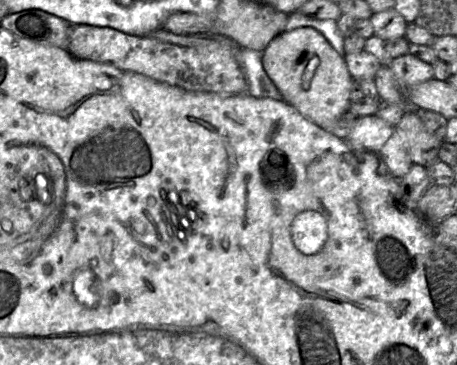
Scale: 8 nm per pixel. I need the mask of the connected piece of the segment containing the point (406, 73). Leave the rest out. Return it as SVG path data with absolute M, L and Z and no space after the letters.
M409 53L391 59L388 65L397 81L406 88L428 81L434 76L431 64L423 62Z

